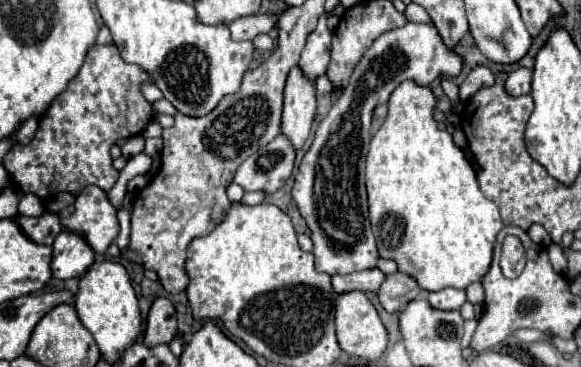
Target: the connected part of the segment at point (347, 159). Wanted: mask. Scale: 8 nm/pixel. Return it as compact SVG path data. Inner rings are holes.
M407 22L403 28L393 28L391 32L385 32L379 36L363 60L357 64L355 72L349 78L349 84L343 92L343 96L333 104L327 118L319 124L315 132L315 140L305 154L299 174L295 176L293 184L293 198L299 206L299 212L303 214L305 222L311 228L311 240L315 244L315 268L319 272L327 274L349 274L355 270L373 268L377 264L379 252L375 244L375 236L371 232L369 222L369 210L367 210L367 192L365 192L365 156L369 152L371 142L371 116L377 104L385 104L389 100L389 94L403 82L403 80L415 80L417 84L431 84L435 78L447 76L455 78L463 70L463 58L447 48L443 44L443 38L439 36L439 30L429 22Z

